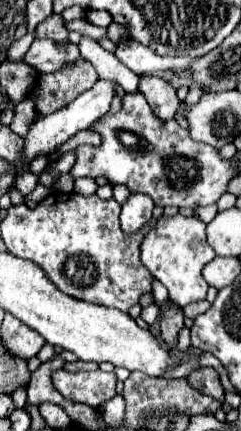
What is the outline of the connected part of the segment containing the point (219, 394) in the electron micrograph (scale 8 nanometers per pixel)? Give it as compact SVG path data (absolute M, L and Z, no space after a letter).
M203 367L203 369L193 371L193 373L187 377L187 381L189 381L197 391L201 391L203 395L209 395L209 397L213 397L213 399L217 399L217 401L223 403L225 391L223 391L223 385L221 385L221 381L219 381L219 373L217 373L213 367Z

